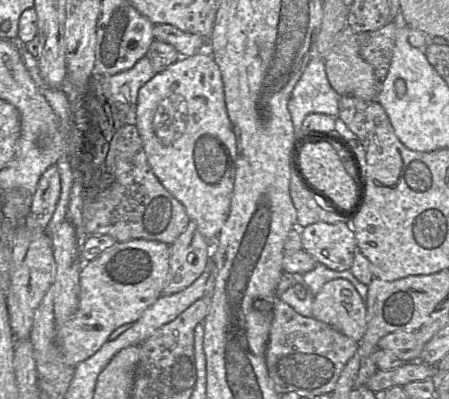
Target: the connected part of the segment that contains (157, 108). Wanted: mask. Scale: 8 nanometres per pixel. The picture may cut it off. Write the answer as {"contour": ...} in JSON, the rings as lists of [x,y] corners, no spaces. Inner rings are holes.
{"contour":[[[208,44],[207,51],[199,52],[193,56],[180,58],[164,71],[155,74],[153,78],[151,78],[139,89],[136,105],[135,126],[137,127],[141,137],[148,164],[155,176],[158,178],[163,187],[184,206],[189,219],[196,223],[202,236],[209,243],[215,242],[230,212],[236,173],[237,144],[236,136],[227,113],[222,75],[216,62],[208,52]]]}

